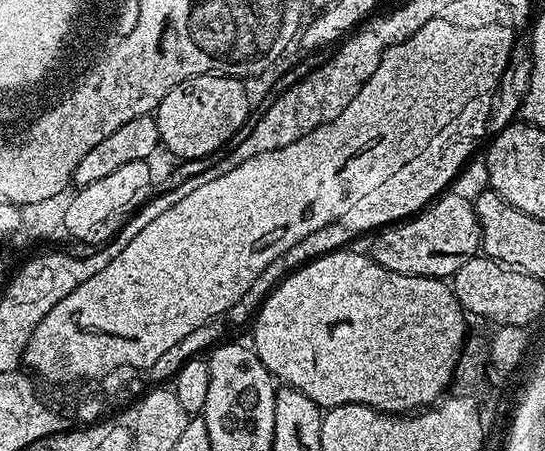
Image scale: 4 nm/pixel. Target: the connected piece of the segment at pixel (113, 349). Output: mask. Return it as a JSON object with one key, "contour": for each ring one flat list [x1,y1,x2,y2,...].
{"contour":[[445,16,422,24,422,28,414,32,414,36,402,40,402,44,394,44,387,50,378,68,374,68,374,76,370,76,370,80,362,84,362,92,358,92,358,96,354,96,354,100,350,100,350,104,346,104,346,108,342,108,342,112,338,112,334,120,314,128,306,136,294,140,294,144,286,144,286,148,274,148,274,152,262,152,253,159,246,160,244,164,239,164,238,168,230,168,230,172,224,176,214,176,214,180,210,183,200,185,190,192,190,196,185,196,171,208,166,208,166,212,143,228,142,232,139,232,138,236,127,244,126,248,106,265,106,268,102,269,102,272,95,273,90,280,80,284,74,292,50,309,49,314,52,318,46,319,44,326,36,328,32,334,33,345,28,352,28,362,31,366,42,367,44,373,53,376,76,377,100,374,102,368,119,369,116,361,124,358,139,362,158,358,175,333,183,330,193,332,211,323,219,314,227,315,231,306,250,288,254,280,262,275,262,270,268,264,273,263,294,245,298,245,300,240,305,239,312,232,325,228,332,222,332,214,340,214,340,210,348,210,348,206,352,206,352,202,356,202,360,194,368,194,368,190,376,190,376,186,380,186,380,182,384,182,384,178,388,178,388,174,392,174,396,166,404,166,404,162,408,162,408,158,412,158,412,154,416,154,416,150,420,150,420,146,424,146,424,142,428,142,428,138,432,138,432,134,436,134,436,130,440,130,440,126,444,126,444,122,448,122,448,118,452,118,452,114,456,114,456,110,460,110,460,106,464,106,464,102,472,98,472,94,480,94,480,90,488,90,488,86,499,87,504,71,508,68,513,43,512,27,501,26,499,22,486,24,480,28,466,28,457,24,451,17]]}

